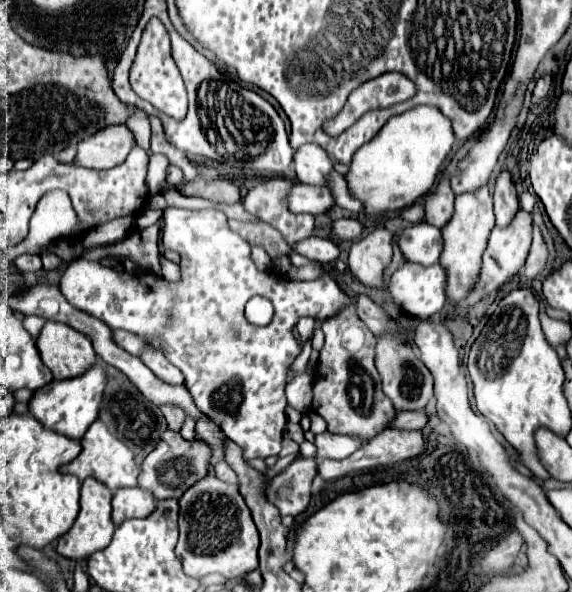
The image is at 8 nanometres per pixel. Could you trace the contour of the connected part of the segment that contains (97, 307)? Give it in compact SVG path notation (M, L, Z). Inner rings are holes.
M165 208L163 210L163 244L169 250L181 254L181 282L171 284L165 282L151 272L127 271L115 272L113 268L105 268L99 262L75 258L69 262L61 276L61 292L67 302L93 314L103 320L111 330L123 328L139 336L151 336L151 344L165 350L165 356L171 364L175 364L185 376L185 388L195 400L195 406L207 414L227 438L233 438L237 446L243 448L243 458L267 458L277 456L281 452L283 428L287 424L285 416L285 382L291 362L299 356L301 348L295 342L291 330L297 324L299 316L319 316L327 319L345 304L353 302L343 294L329 274L311 282L285 282L279 274L261 272L255 268L249 252L249 244L243 240L243 250L239 250L237 240L221 238L215 244L213 228L223 226L227 230L227 216L219 210L185 210L185 208ZM251 296L265 296L275 306L275 316L269 326L253 326L247 322L243 308Z

